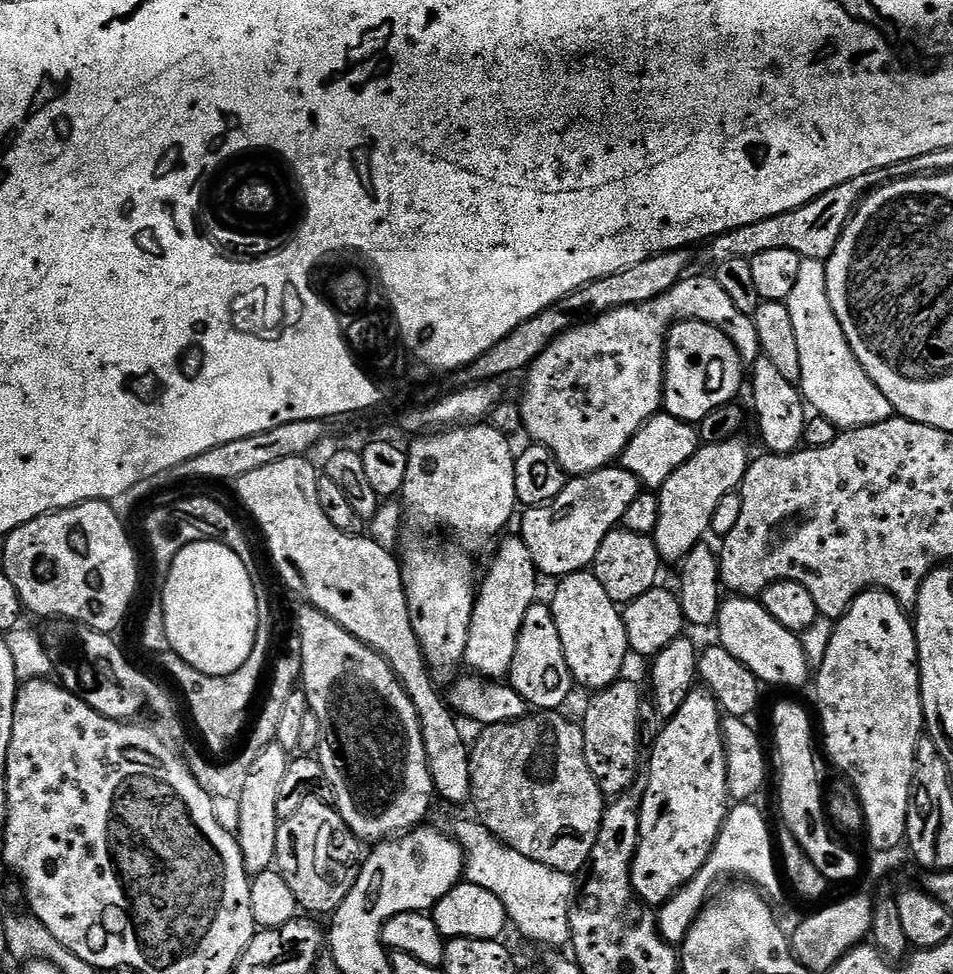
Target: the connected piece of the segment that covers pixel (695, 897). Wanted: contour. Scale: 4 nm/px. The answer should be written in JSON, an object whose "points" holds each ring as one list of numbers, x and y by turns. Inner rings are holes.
{"points":[[740,802,729,811,716,839,716,845,712,848,710,858,704,863,700,873,687,886,681,888,676,895,670,897,664,904,659,905,660,933,669,944,679,946,684,943,690,926,695,922,697,914,701,912,709,899,710,893,708,891,711,890,712,883,719,876,741,876,744,879,741,881,751,882,757,889,763,890,765,893,779,890,780,880,782,884,782,876,778,871,778,856,773,849,772,852,768,849,768,840,770,844,768,824,764,821,763,814,755,808,756,806,752,802]]}

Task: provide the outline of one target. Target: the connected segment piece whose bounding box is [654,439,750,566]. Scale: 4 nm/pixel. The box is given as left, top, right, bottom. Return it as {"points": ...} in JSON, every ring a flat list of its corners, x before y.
{"points":[[735,439,723,440,717,444,704,444,687,462,678,466,678,470,674,470,674,474,670,474,668,481,659,488,658,526,654,539,661,561,668,563,669,560,673,566,679,565,690,554,690,550,694,550,694,546,709,535,714,509,718,507,718,502,722,502,722,498,726,498,726,494,739,489,748,469,750,463,748,448,740,443,739,439]]}

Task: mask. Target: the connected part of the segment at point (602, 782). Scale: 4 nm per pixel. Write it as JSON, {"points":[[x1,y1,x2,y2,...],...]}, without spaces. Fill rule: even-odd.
{"points":[[621,678,615,680,608,688,601,688,595,693,596,696,588,704,584,712,582,727,584,729,584,753,586,754,586,766,590,766,590,774,594,774,594,782,598,782,601,792,605,797,620,796,627,788,637,783,636,771,641,771,642,756,640,760,640,688,632,680]]}

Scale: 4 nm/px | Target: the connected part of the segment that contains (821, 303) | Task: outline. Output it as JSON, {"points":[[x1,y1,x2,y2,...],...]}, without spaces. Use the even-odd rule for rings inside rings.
{"points":[[801,260,798,270,798,282,794,282,794,290,790,290,787,301,790,310,790,322,794,322,794,335,798,337,798,358,802,361,802,378,799,389,806,401,807,407,813,413,825,416,832,424,837,424,837,429,847,430,874,426,878,422,892,419,892,403,878,390,876,383,866,374,862,362,850,350,850,342,846,342,846,334,830,306,828,287,826,286,826,264,822,260]]}

